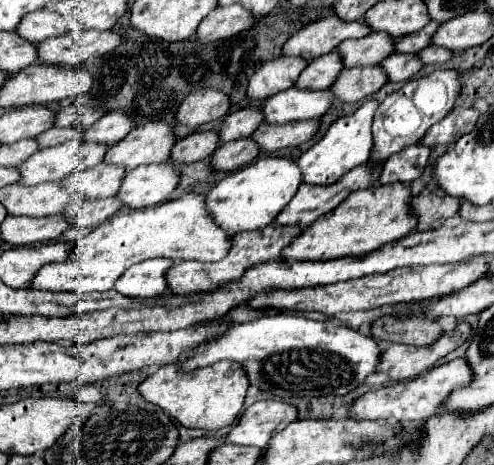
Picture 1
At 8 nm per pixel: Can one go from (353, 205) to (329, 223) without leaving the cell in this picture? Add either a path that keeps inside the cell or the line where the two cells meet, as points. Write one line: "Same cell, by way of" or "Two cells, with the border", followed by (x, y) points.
Same cell, by way of (345, 206)

